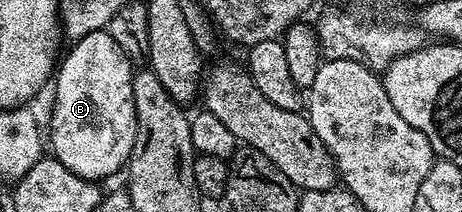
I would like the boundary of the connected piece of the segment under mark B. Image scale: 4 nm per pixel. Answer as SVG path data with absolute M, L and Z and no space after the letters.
M98 29L94 33L84 35L79 41L73 42L69 46L70 54L66 58L61 58L60 64L56 69L56 80L54 85L54 114L50 117L50 137L48 133L48 145L52 148L52 156L60 163L64 163L64 167L68 167L68 171L72 171L78 177L82 177L86 181L93 181L95 183L105 182L105 177L110 177L118 168L125 166L130 159L130 152L134 146L134 140L136 139L136 107L134 106L134 100L132 99L132 79L135 75L135 70L132 66L130 57L121 49L119 43L116 43L115 39L112 39L112 35L107 32L106 29Z

